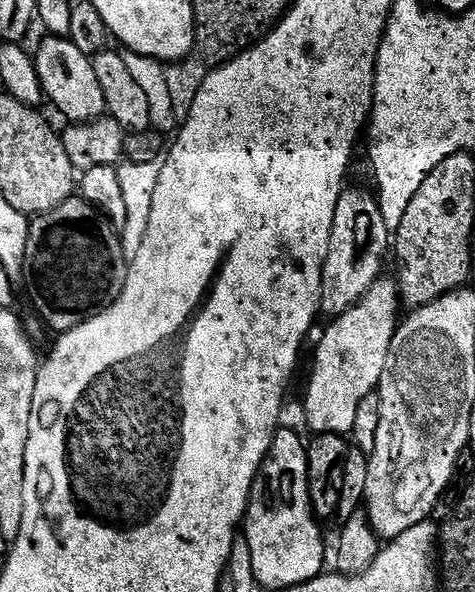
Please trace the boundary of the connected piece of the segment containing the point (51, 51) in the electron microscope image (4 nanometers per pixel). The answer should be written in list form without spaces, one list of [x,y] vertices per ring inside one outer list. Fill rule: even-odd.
[[[44,35],[39,49],[34,49],[33,59],[39,81],[43,87],[43,95],[67,120],[75,124],[87,124],[99,115],[106,113],[107,102],[101,90],[101,82],[97,82],[97,74],[92,57],[88,53],[77,50],[75,43],[66,36]]]

